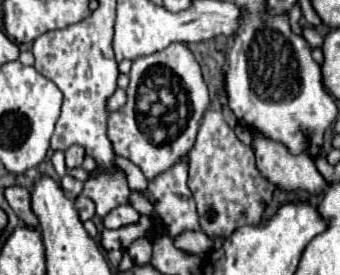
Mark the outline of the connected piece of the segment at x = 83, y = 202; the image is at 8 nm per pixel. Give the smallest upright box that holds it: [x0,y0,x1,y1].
[73,195,95,221]

